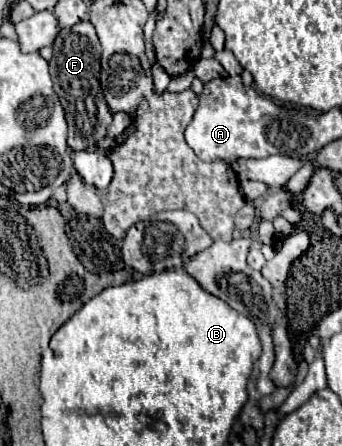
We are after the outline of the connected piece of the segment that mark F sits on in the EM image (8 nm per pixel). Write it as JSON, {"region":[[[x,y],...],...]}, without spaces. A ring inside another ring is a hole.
{"region":[[[83,21],[83,23],[77,23],[75,27],[61,29],[53,43],[51,77],[55,83],[55,93],[59,95],[67,115],[67,125],[69,125],[67,143],[71,149],[77,149],[77,151],[83,151],[91,143],[103,149],[115,147],[115,141],[105,137],[107,125],[111,123],[111,111],[105,103],[105,97],[99,85],[99,57],[101,57],[101,43],[91,21]]]}

